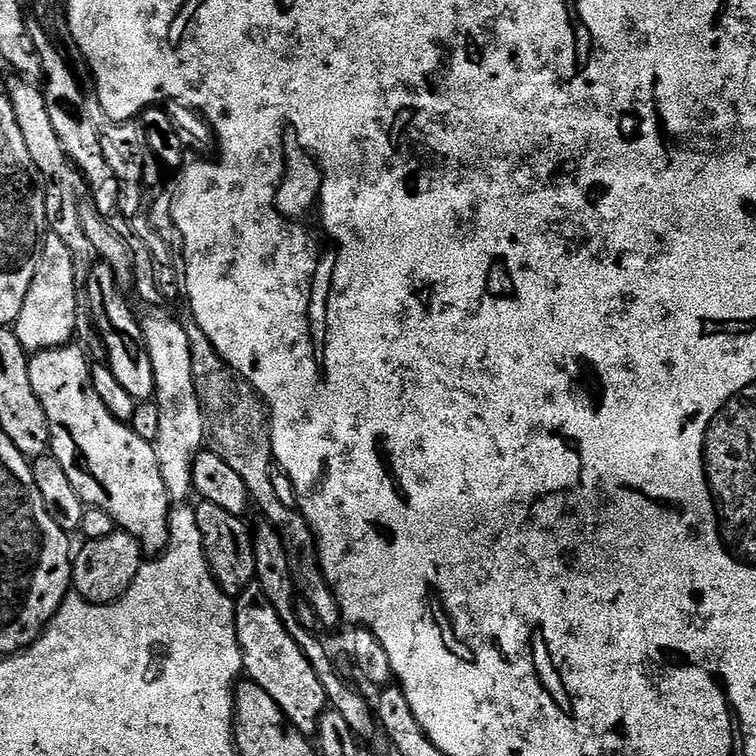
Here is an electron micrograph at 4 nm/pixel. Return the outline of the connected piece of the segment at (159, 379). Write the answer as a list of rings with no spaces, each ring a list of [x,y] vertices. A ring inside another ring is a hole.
[[[152,316],[148,321],[143,321],[142,327],[150,350],[150,362],[154,366],[154,402],[160,407],[162,414],[162,430],[158,430],[158,438],[154,445],[158,466],[162,482],[166,482],[169,501],[184,502],[187,501],[184,499],[188,495],[191,497],[194,492],[192,464],[206,444],[204,412],[200,408],[200,399],[192,381],[190,342],[186,338],[184,325],[180,322],[175,324],[172,320]]]

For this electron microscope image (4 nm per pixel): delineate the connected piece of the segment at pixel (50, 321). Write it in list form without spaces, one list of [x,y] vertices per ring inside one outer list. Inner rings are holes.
[[[49,234],[44,238],[34,282],[26,294],[26,302],[22,302],[22,314],[18,314],[14,325],[18,342],[29,354],[71,345],[76,332],[76,311],[74,258],[70,258],[70,250],[66,250],[62,238]]]

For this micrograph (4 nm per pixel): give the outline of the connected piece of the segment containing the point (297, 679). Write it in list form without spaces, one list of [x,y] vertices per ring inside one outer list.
[[[252,583],[235,597],[234,603],[236,633],[240,648],[244,651],[244,672],[247,679],[260,684],[262,690],[266,690],[266,694],[270,694],[270,698],[278,702],[282,714],[303,736],[315,737],[329,703],[318,674],[314,674],[314,666],[310,666],[306,654],[286,630],[282,618],[278,618],[278,610],[274,610],[274,605],[270,598],[266,598],[260,584]]]

